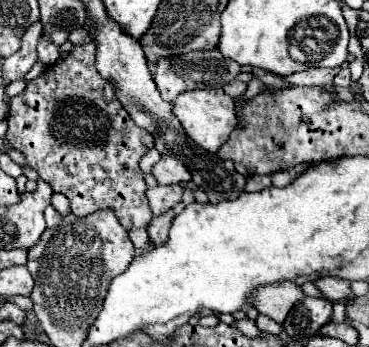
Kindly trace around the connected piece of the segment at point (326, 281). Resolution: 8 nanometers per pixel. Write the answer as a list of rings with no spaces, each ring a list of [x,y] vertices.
[[[324,276],[320,280],[314,282],[322,294],[332,300],[332,302],[346,302],[352,298],[352,288],[350,288],[350,282],[348,280],[340,280],[340,278],[332,278],[332,276]]]

